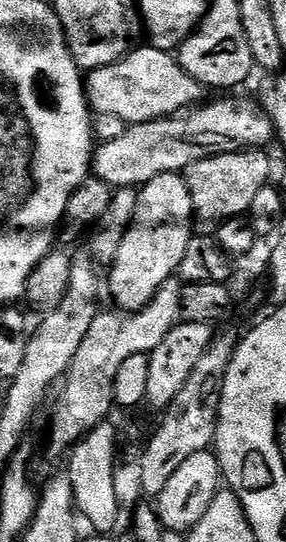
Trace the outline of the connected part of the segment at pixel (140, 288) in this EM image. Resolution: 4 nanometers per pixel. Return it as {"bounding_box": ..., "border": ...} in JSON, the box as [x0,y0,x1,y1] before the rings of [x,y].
{"bounding_box":[110,173,195,312],"border":[[[182,173],[162,174],[149,180],[146,186],[138,191],[139,199],[135,209],[135,221],[125,232],[121,240],[121,248],[117,248],[115,261],[110,263],[111,270],[111,298],[123,312],[145,308],[153,300],[153,296],[173,276],[178,275],[181,260],[185,260],[185,252],[189,248],[193,237],[193,215],[195,209],[189,196],[187,179]]]}

